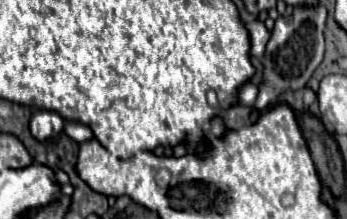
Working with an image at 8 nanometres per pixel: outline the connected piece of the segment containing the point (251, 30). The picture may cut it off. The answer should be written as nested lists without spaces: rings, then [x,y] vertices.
[[[252,21],[246,25],[248,29],[248,35],[250,35],[250,55],[260,59],[262,53],[264,53],[264,47],[268,43],[268,37],[270,37],[270,31],[264,27],[264,23],[260,21]]]

